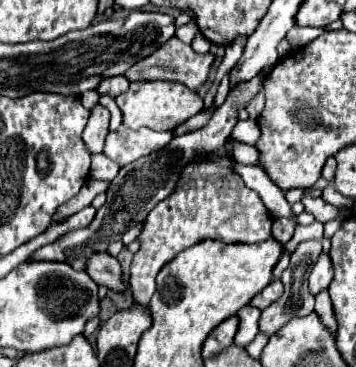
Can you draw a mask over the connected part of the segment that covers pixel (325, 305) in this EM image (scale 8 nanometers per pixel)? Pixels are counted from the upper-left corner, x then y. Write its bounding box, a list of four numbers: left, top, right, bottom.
[315,289,335,337]

